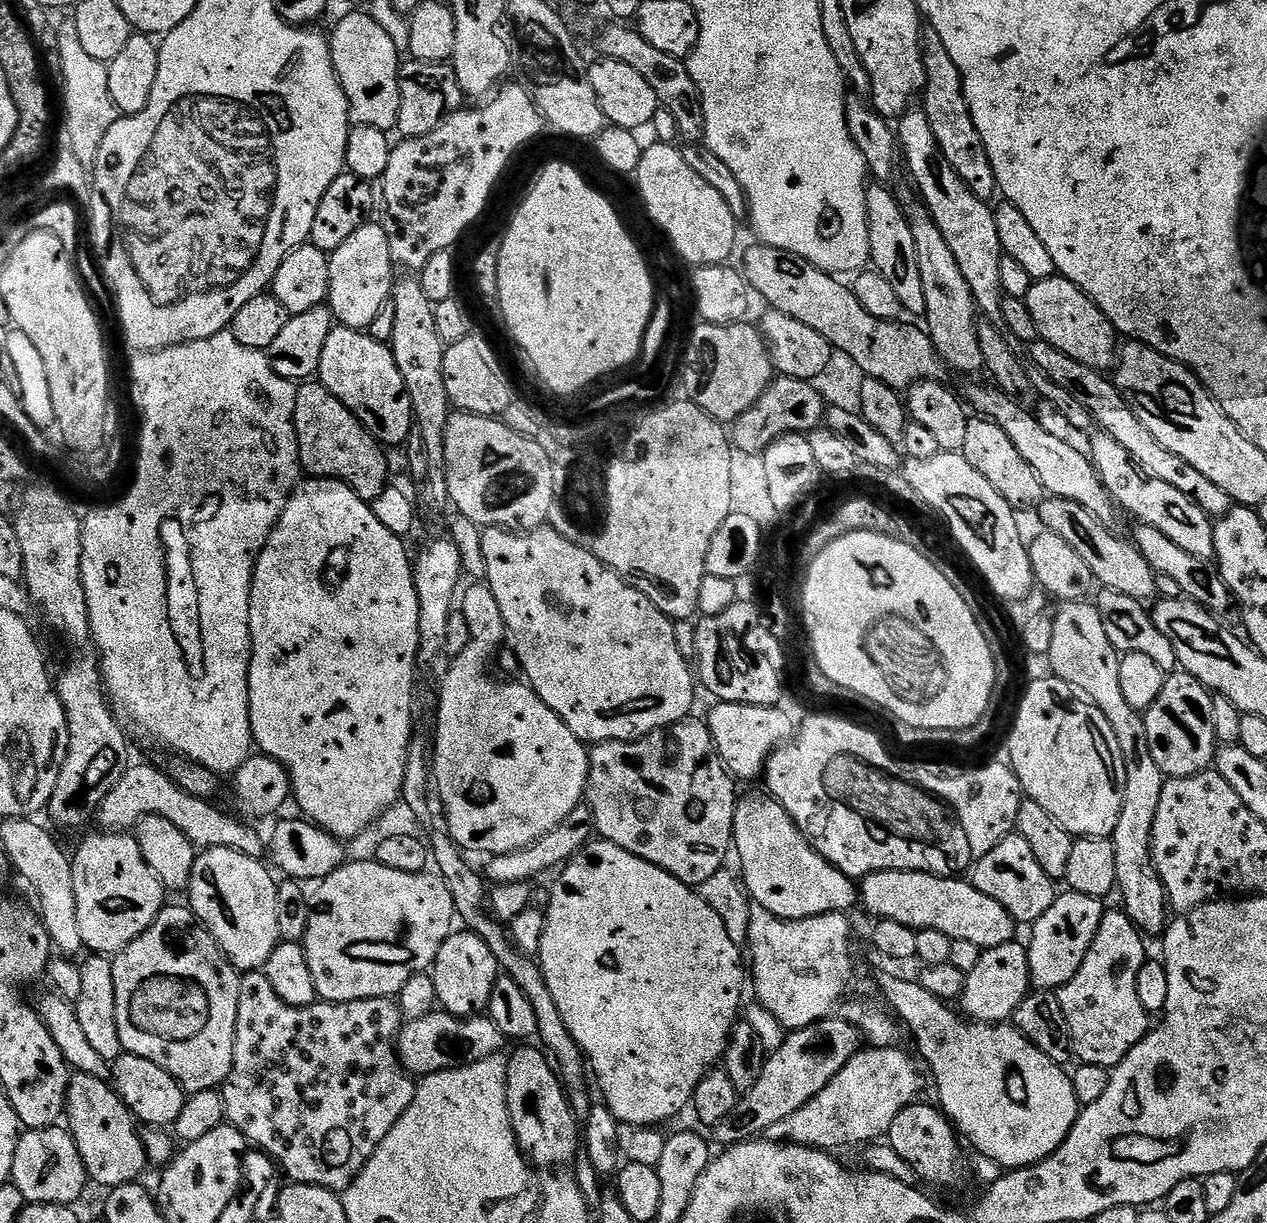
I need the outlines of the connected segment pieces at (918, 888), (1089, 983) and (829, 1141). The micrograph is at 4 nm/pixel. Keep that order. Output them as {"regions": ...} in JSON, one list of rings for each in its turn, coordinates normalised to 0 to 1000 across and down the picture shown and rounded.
{"regions":[[[[690,713],[681,718],[677,736],[681,745],[691,751],[712,754],[724,760],[743,762],[749,769],[769,770],[775,777],[787,775],[800,768],[799,748],[778,734],[767,722],[758,718],[736,716],[732,713]]],[[[886,744],[872,745],[867,757],[867,764],[863,764],[863,770],[860,770],[860,777],[857,777],[854,790],[851,790],[851,796],[848,796],[845,803],[835,809],[843,848],[846,850],[848,866],[852,870],[863,870],[877,875],[886,868],[891,859],[908,843],[908,828],[901,823],[901,819],[898,819],[898,793],[901,793],[904,784],[903,772],[900,768],[900,760]]],[[[687,855],[676,860],[642,899],[633,904],[633,908],[624,911],[624,914],[617,917],[611,917],[611,921],[608,921],[605,926],[605,931],[615,932],[620,935],[632,935],[635,939],[660,940],[657,939],[669,939],[672,935],[684,937],[700,930],[702,921],[706,921],[706,914],[709,914],[713,906],[717,906],[726,893],[726,880],[713,860],[711,856],[693,858]]]]}

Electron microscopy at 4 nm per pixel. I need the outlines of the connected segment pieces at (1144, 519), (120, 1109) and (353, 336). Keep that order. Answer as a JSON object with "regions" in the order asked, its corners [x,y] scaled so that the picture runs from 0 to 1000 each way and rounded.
{"regions":[[[[866,352],[862,357],[860,375],[872,401],[886,418],[888,415],[892,421],[897,422],[896,424],[899,428],[920,437],[920,440],[923,440],[923,443],[927,443],[927,446],[933,446],[933,450],[936,450],[936,453],[942,453],[942,456],[951,460],[956,459],[959,455],[957,426],[943,410],[936,407],[936,404],[933,404],[933,401],[927,401],[927,397],[923,397],[923,394],[914,394],[914,391],[904,389],[897,383],[897,379],[890,374],[889,368],[886,368],[886,365],[882,365],[882,361],[879,361],[879,358],[876,358],[876,355],[872,353]]],[[[60,877],[54,882],[52,922],[62,937],[62,944],[66,948],[66,955],[69,957],[69,964],[73,969],[80,968],[82,973],[88,973],[96,971],[97,968],[107,968],[111,964],[110,961],[113,960],[114,954],[118,954],[118,951],[116,940],[114,939],[111,923],[109,922],[104,908],[98,904],[98,897],[92,895],[91,889],[84,882],[72,880],[67,877]]],[[[263,267],[260,276],[257,276],[257,284],[254,286],[251,311],[257,319],[260,319],[260,322],[264,322],[264,325],[269,327],[284,343],[289,352],[301,364],[321,364],[322,357],[327,352],[325,330],[317,312],[314,296],[311,296],[311,289],[304,279],[298,278],[296,275],[283,268]]]]}

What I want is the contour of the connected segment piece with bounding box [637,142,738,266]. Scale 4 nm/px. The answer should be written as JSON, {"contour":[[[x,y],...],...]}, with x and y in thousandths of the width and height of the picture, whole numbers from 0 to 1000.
{"contour":[[[515,116],[509,120],[503,133],[506,154],[515,174],[521,180],[536,200],[537,206],[555,217],[571,216],[581,203],[582,182],[570,159],[558,150],[549,139],[545,139],[539,123],[534,118]]]}

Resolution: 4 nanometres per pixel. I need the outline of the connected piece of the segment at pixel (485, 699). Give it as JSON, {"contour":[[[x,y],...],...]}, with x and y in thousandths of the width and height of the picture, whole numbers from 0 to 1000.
{"contour":[[[373,536],[356,537],[355,542],[357,544],[354,545],[354,550],[351,551],[350,557],[347,559],[347,569],[346,566],[346,572],[343,576],[344,609],[343,607],[339,612],[339,630],[340,637],[343,639],[343,650],[347,650],[347,654],[350,657],[350,667],[354,670],[352,679],[358,688],[369,697],[370,695],[385,697],[386,701],[390,701],[400,697],[407,697],[410,693],[418,692],[423,687],[427,687],[432,680],[440,676],[454,661],[459,660],[464,643],[464,619],[466,615],[462,606],[455,603],[450,597],[450,594],[447,594],[447,590],[444,590],[444,587],[440,584],[437,584],[437,581],[434,581],[434,577],[431,577],[431,574],[428,574],[428,571],[425,571],[419,562],[414,561],[413,558],[410,558],[411,560],[388,559],[387,554],[376,549],[370,554],[369,560],[366,563],[366,549],[371,549],[372,546],[379,546],[382,543],[380,537]]]}

